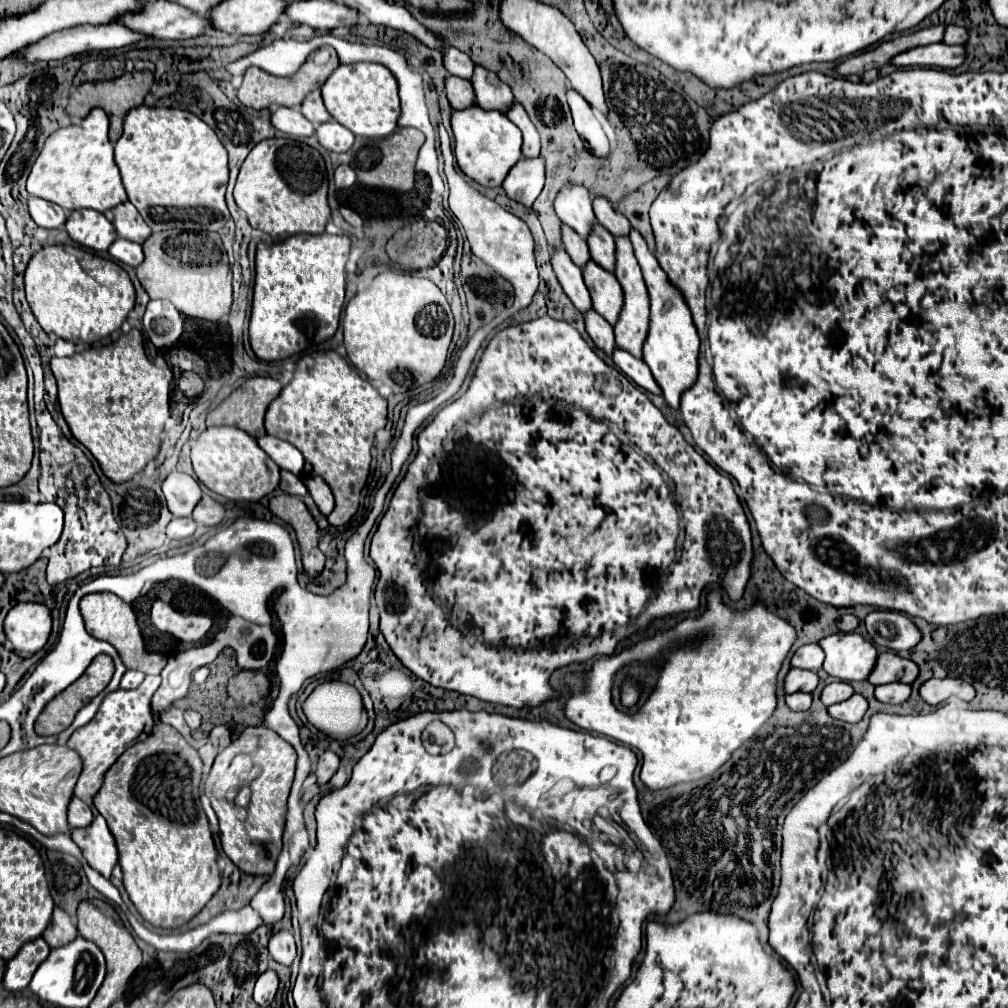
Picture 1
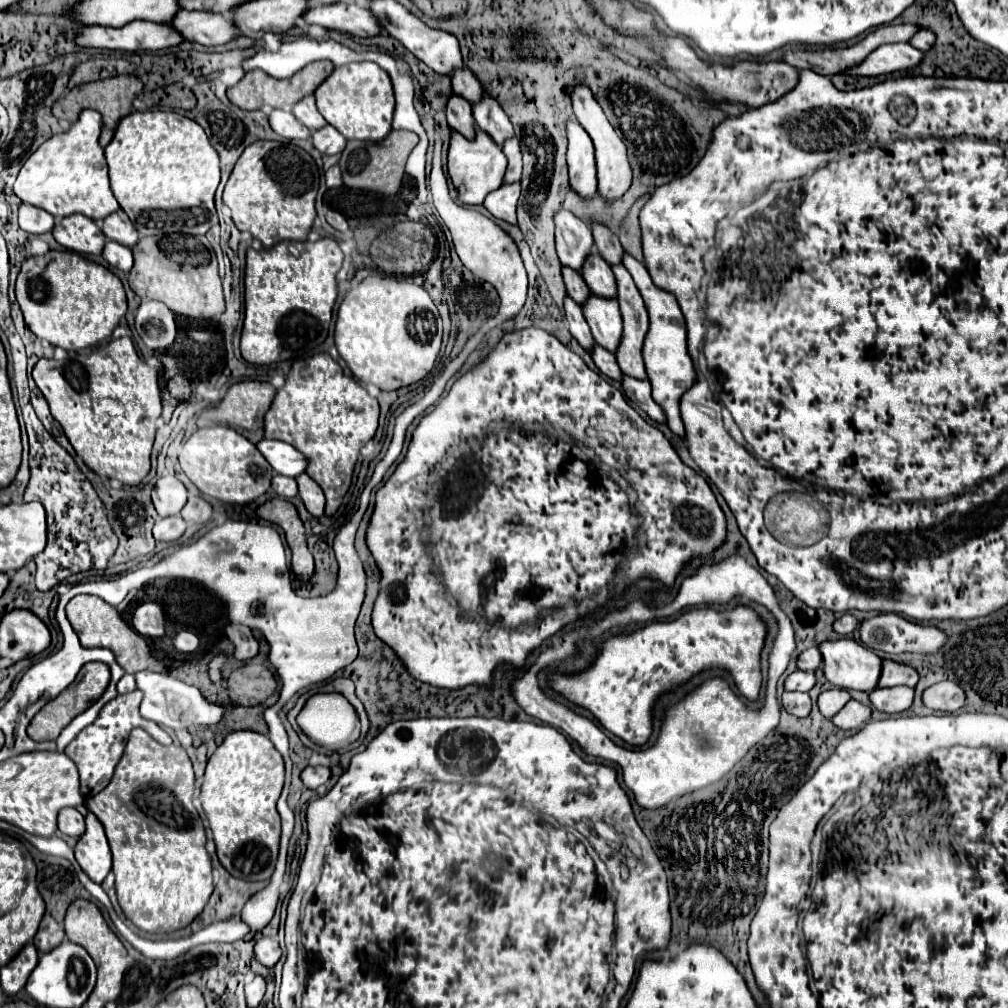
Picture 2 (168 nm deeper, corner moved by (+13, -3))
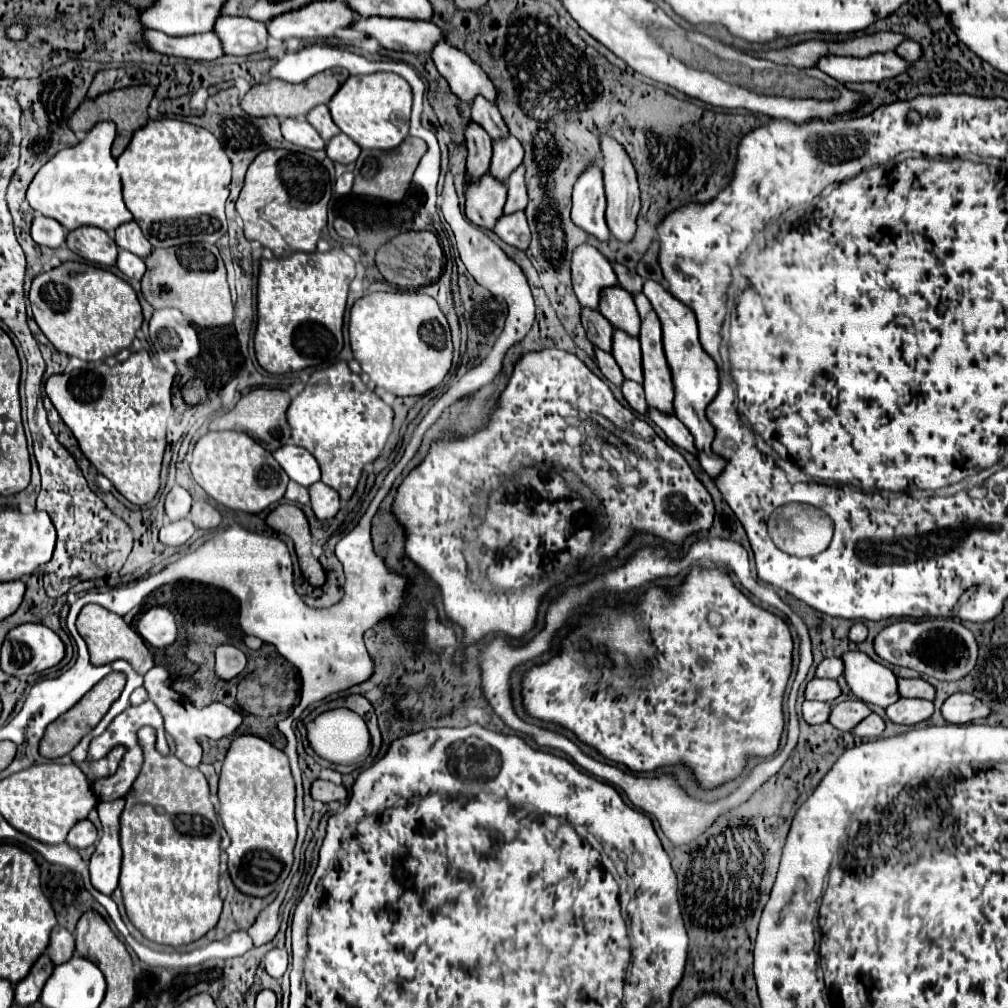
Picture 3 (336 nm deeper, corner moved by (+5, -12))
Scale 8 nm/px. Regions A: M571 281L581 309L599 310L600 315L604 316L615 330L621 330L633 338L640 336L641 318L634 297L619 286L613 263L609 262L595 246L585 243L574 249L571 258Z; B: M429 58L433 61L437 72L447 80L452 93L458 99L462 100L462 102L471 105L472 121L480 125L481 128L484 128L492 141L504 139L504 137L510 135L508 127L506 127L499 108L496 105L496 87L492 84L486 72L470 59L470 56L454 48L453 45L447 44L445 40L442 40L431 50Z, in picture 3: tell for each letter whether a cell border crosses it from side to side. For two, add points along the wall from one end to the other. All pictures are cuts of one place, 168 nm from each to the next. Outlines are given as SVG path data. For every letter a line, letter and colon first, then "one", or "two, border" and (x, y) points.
A: two, border (618, 285), (606, 287), (600, 293), (598, 309)
B: two, border (495, 103), (482, 95), (477, 95), (471, 102), (471, 105)

